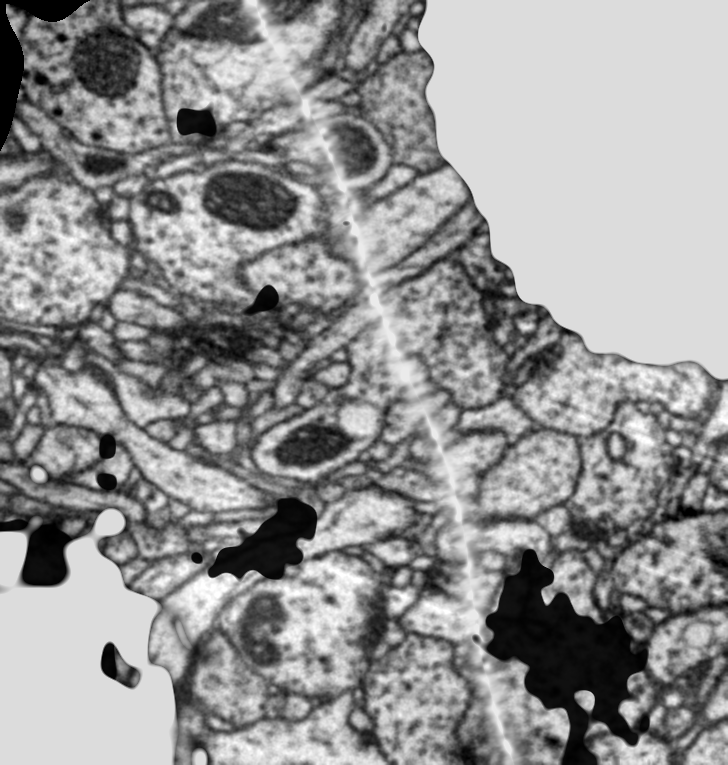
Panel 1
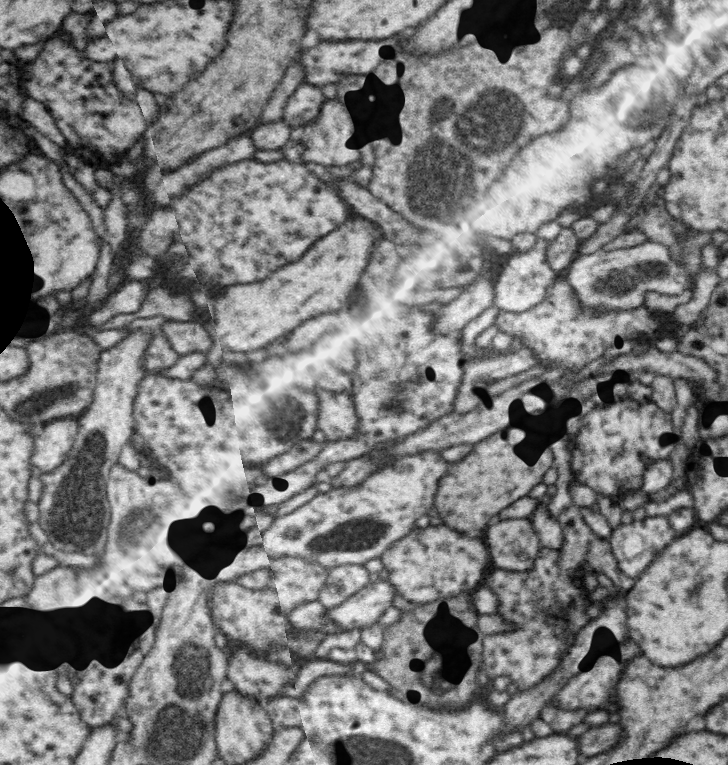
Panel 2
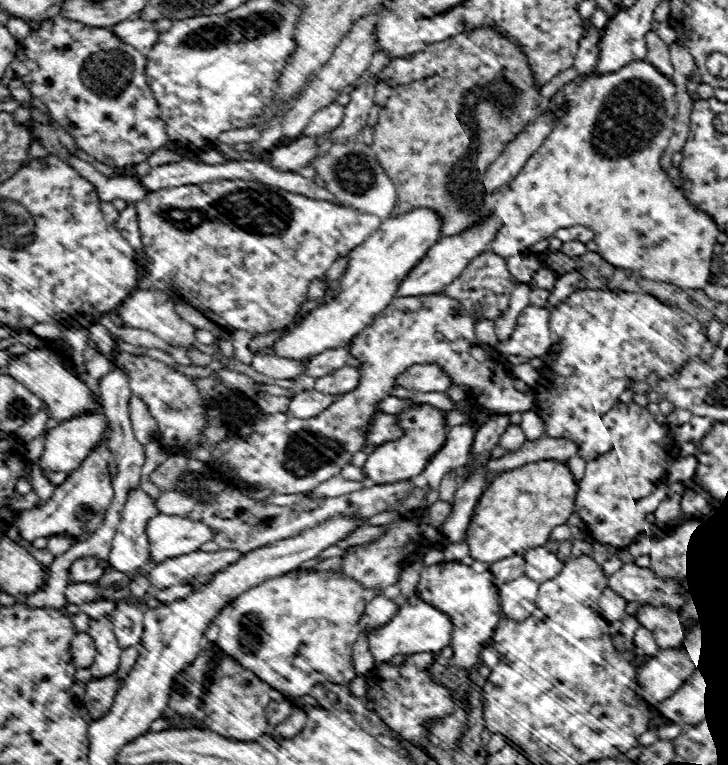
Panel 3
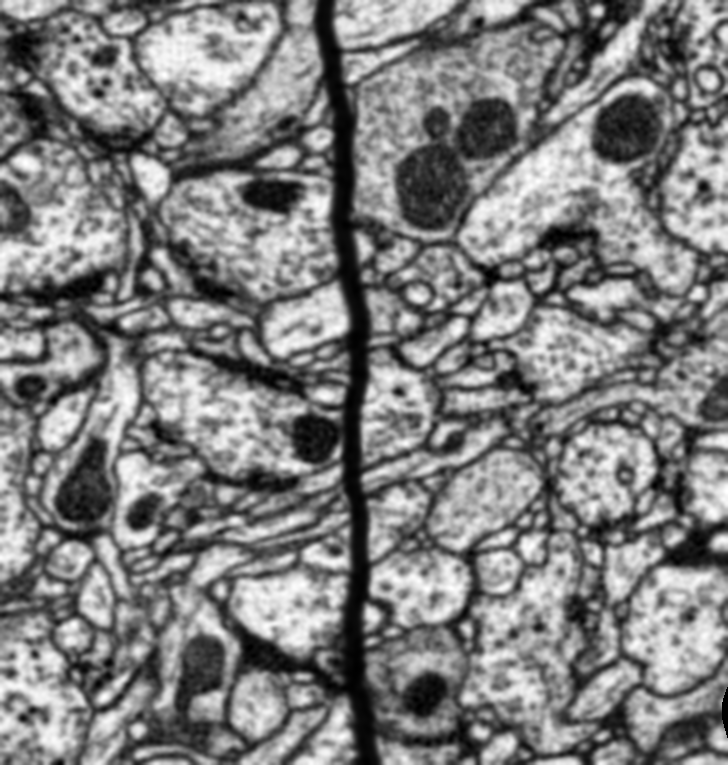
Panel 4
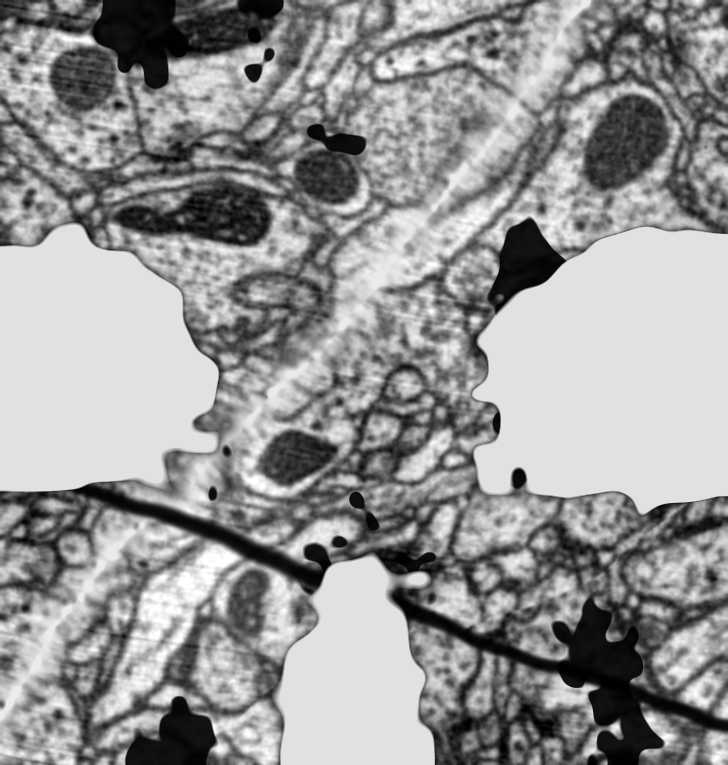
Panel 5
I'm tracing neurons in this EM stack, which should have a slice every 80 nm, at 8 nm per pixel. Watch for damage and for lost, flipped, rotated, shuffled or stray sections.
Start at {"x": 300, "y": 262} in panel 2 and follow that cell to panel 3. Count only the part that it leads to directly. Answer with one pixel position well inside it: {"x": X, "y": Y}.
{"x": 375, "y": 269}

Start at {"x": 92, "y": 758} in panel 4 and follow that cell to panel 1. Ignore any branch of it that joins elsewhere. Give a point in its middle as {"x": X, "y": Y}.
{"x": 362, "y": 518}

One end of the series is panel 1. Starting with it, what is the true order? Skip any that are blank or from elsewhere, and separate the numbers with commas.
1, 5, 3, 4, 2

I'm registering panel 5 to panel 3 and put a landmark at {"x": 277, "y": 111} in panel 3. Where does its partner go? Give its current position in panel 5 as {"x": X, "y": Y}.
{"x": 251, "y": 114}

